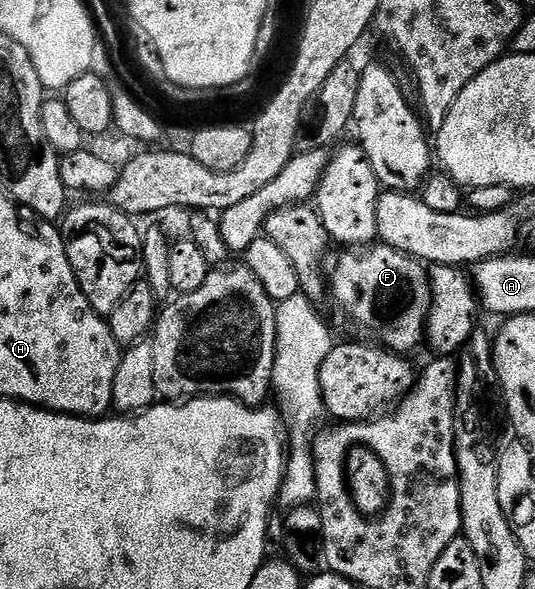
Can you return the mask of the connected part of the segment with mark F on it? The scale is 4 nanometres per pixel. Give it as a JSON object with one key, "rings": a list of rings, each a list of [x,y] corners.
{"rings":[[[374,244],[360,252],[345,252],[337,262],[337,267],[331,270],[331,298],[337,301],[337,306],[362,330],[370,334],[376,345],[402,356],[408,355],[417,345],[427,338],[429,325],[429,309],[433,306],[433,293],[429,287],[429,270],[426,263],[410,254],[399,252],[384,244]]]}

